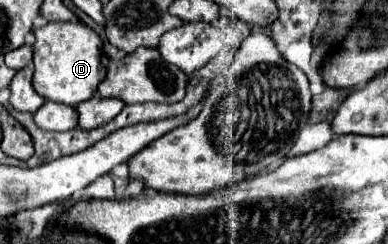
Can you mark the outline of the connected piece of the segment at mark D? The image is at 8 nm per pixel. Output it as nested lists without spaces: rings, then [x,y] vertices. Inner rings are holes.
[[[50,22],[34,30],[34,90],[54,102],[76,106],[96,94],[98,84],[106,78],[102,64],[102,38],[82,22]]]

